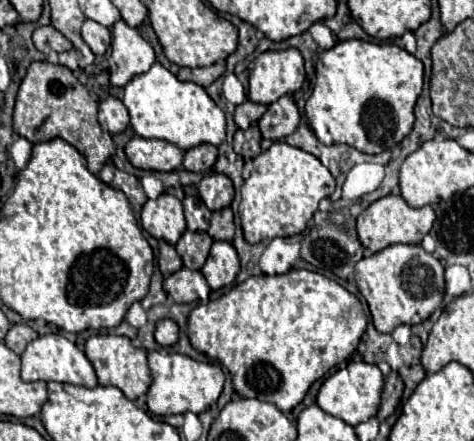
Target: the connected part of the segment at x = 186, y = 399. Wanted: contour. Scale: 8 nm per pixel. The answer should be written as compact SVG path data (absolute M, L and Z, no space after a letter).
M153 350L149 352L149 368L153 376L153 384L147 392L147 408L155 416L167 416L167 414L201 414L205 412L213 402L217 402L221 390L223 390L223 370L219 364L211 362L197 362L185 354L167 354Z

